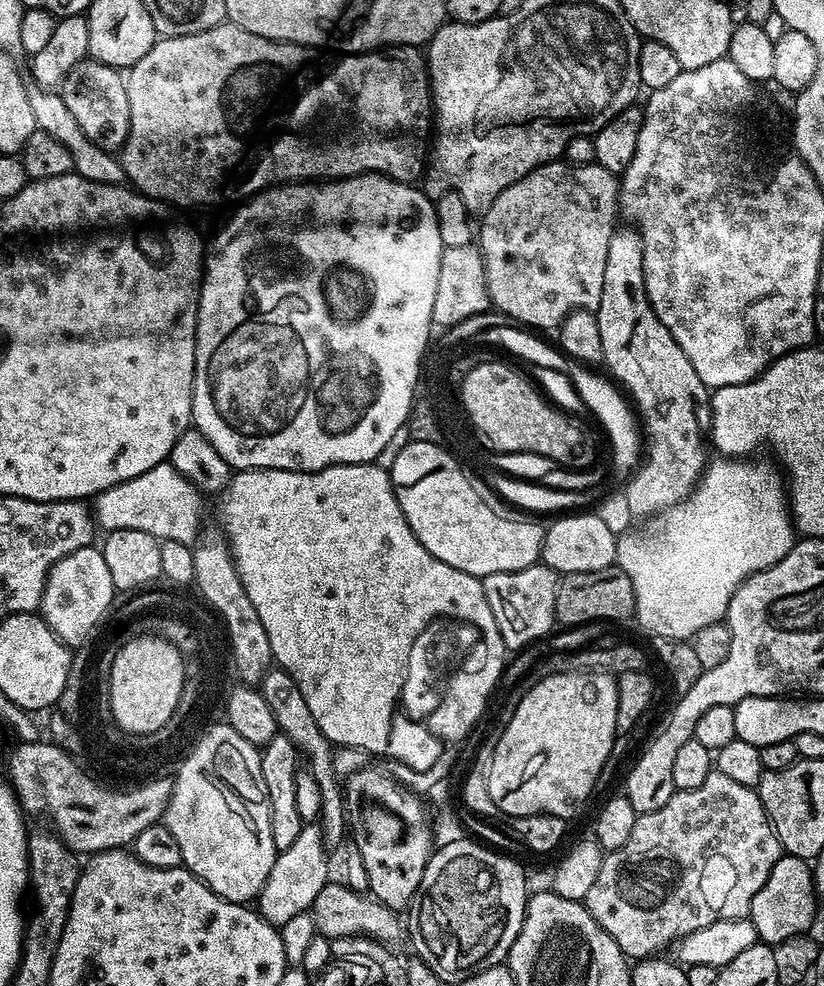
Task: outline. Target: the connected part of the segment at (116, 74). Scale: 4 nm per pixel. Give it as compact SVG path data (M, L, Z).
M85 58L78 62L62 85L62 95L70 114L78 121L78 126L94 146L116 154L121 151L130 134L130 98L126 98L128 89L125 77L117 69L102 62Z

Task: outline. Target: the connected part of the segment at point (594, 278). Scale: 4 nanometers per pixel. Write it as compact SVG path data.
M553 162L543 164L530 174L518 178L502 194L494 198L494 202L479 217L478 247L484 259L486 270L486 290L488 302L493 309L497 308L509 321L523 326L529 330L542 330L540 328L559 329L560 323L567 318L576 308L595 310L600 305L602 298L602 278L606 274L606 250L610 250L610 238L618 227L618 213L620 211L620 182L617 173L606 170L601 164L570 164L567 162Z

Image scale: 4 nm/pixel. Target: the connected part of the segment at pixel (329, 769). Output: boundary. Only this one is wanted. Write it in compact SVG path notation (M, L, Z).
M279 666L269 667L268 672L259 682L258 690L262 698L274 710L274 722L283 735L296 743L297 753L312 768L314 778L321 788L321 812L319 816L320 832L324 835L324 843L329 846L340 844L346 840L346 792L336 781L336 756L334 745L318 730L318 722L314 722L314 714L310 714L310 706L306 706L306 698L302 698L302 690L298 690L298 682L290 678L290 674Z

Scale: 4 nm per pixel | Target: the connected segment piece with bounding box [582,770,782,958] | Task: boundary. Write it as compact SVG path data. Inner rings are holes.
M713 770L706 778L706 782L702 782L702 786L697 786L695 790L676 791L670 798L670 802L666 802L666 806L658 806L658 810L637 815L634 830L631 832L626 846L605 855L602 870L598 870L598 879L594 881L594 886L590 886L590 894L586 894L582 903L590 910L590 914L598 922L598 926L602 926L602 930L606 930L606 934L610 934L610 938L614 938L614 942L618 942L618 946L625 956L652 958L657 955L656 948L664 948L667 944L668 947L675 945L676 941L682 939L686 934L690 934L702 926L710 926L710 922L745 919L752 911L754 894L758 894L758 890L762 890L766 878L770 878L770 870L774 870L781 855L780 839L776 836L776 832L768 820L766 810L760 801L759 791L746 786L738 786L738 782L726 778L726 774Z

